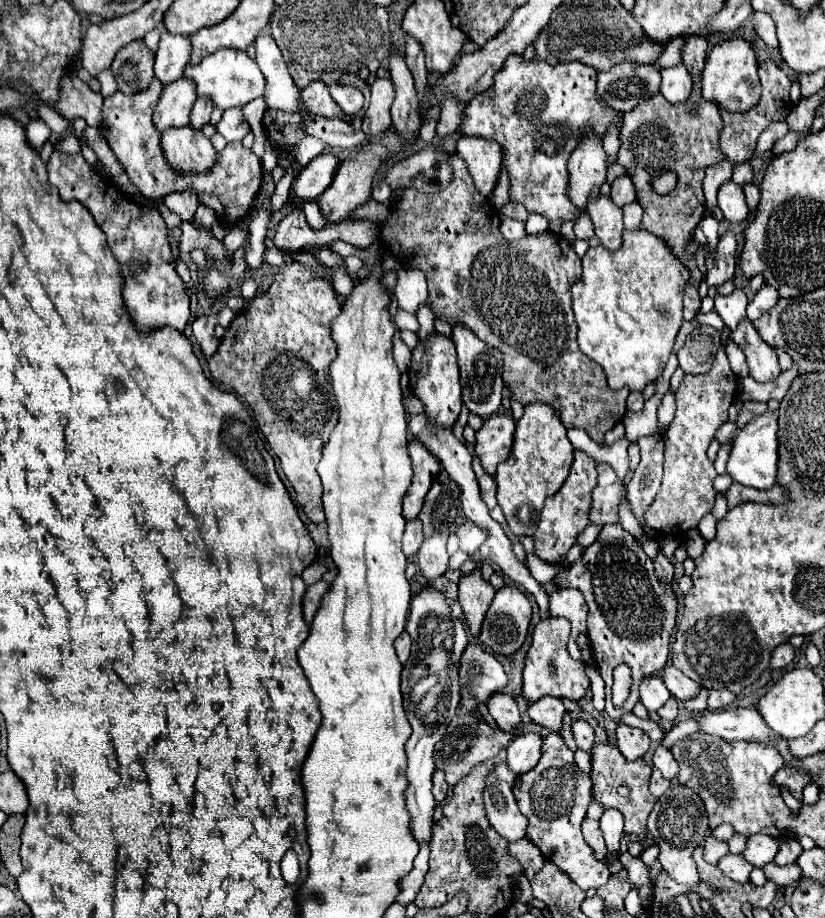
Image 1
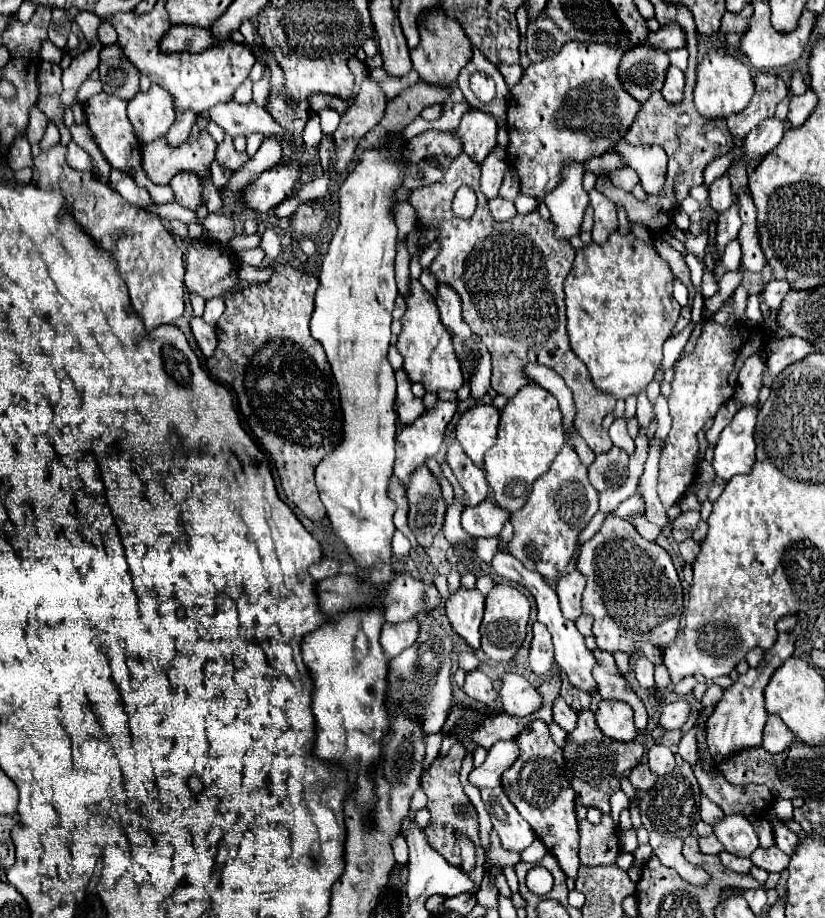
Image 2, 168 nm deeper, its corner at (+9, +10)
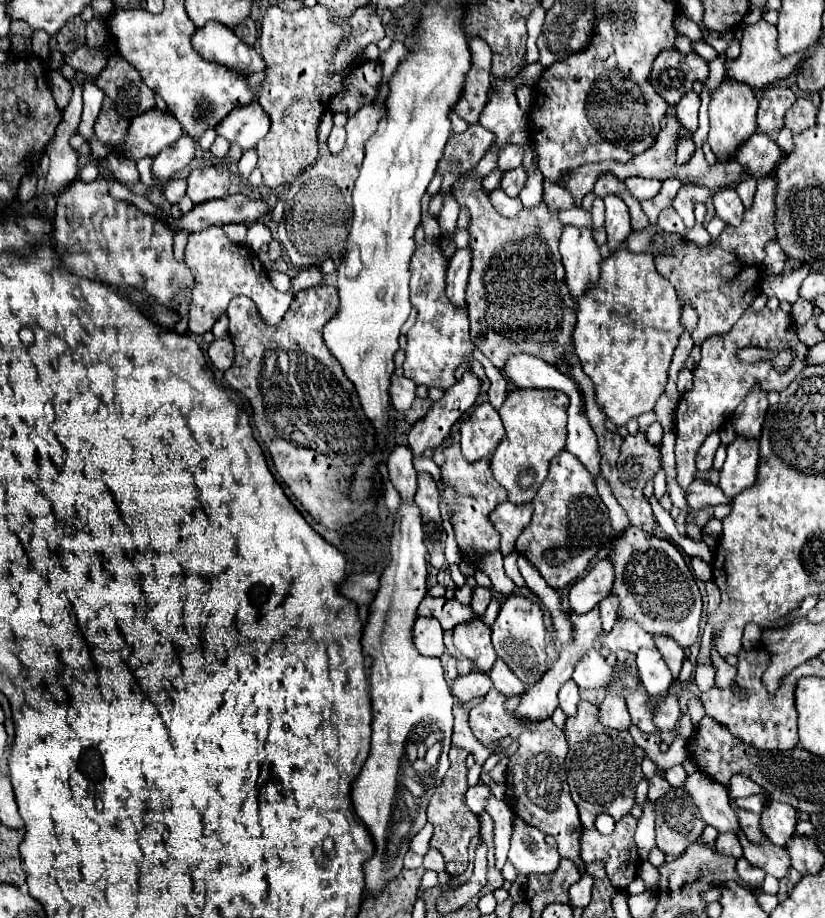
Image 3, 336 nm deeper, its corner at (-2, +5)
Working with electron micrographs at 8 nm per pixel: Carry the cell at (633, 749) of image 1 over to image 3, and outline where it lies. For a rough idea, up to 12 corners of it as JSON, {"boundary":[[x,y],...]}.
{"boundary":[[606,695],[600,705],[600,723],[610,729],[632,725],[622,697]]}

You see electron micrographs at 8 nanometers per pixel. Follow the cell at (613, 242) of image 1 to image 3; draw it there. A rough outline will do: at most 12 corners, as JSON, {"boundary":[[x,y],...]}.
{"boundary":[[606,195],[608,247],[616,251],[630,235],[626,203]]}

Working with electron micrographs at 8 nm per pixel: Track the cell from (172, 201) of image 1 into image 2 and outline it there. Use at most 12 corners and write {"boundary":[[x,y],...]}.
{"boundary":[[195,172],[171,180],[175,200],[191,210],[201,206],[203,184]]}

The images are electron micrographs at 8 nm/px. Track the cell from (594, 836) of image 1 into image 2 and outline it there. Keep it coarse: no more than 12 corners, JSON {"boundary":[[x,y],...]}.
{"boundary":[[611,814],[581,820],[583,866],[615,864],[619,834]]}

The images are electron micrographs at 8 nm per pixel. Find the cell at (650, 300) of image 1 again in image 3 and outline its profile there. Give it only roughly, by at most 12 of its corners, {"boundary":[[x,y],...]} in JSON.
{"boundary":[[618,249],[572,339],[618,427],[654,409],[682,303],[652,253]]}

